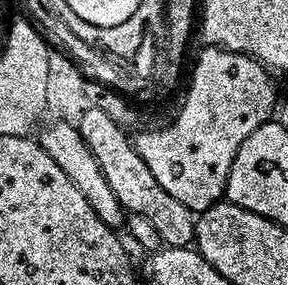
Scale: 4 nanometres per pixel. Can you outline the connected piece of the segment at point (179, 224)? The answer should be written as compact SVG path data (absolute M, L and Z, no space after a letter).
M90 108L76 119L78 131L84 137L88 149L96 157L108 185L112 185L112 193L121 201L123 208L129 213L140 213L160 233L163 244L168 247L190 247L194 242L195 212L172 197L156 177L152 177L152 169L142 160L142 154L134 149L131 136L122 129L106 112L100 108Z

